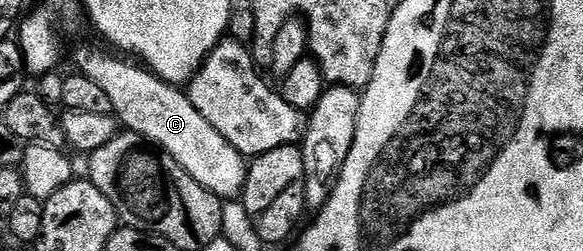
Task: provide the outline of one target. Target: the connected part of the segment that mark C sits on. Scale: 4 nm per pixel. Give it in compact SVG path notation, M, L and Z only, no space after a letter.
M78 49L74 53L74 61L78 64L75 65L77 72L93 79L108 94L108 100L114 108L113 116L117 117L129 132L139 133L145 141L163 149L169 157L176 159L176 163L184 167L184 171L188 171L188 175L192 175L192 179L196 179L196 183L200 183L215 197L237 198L245 187L248 166L242 154L236 151L236 147L232 147L232 143L228 143L228 139L224 139L224 135L220 135L220 131L216 131L216 127L212 127L212 123L208 123L208 119L204 119L204 115L200 115L200 111L196 111L189 96L179 86L169 85L149 69L137 64L129 65L128 62L121 61L126 59L118 57L105 57L98 49Z

